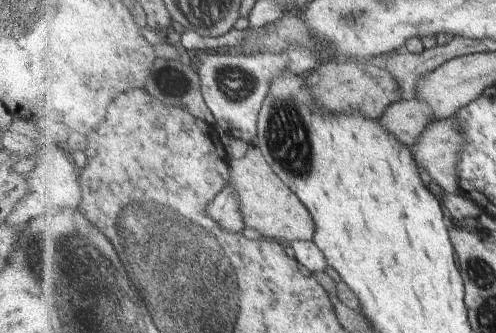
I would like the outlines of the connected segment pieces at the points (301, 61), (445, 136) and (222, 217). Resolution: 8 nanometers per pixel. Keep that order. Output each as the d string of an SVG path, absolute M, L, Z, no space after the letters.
M289 48L285 52L276 54L272 53L256 53L252 56L241 56L232 53L229 49L220 50L201 50L198 58L198 70L205 86L205 94L209 88L211 98L205 98L208 108L211 110L217 124L225 129L225 132L231 134L236 139L243 139L247 142L257 143L258 140L258 120L260 117L260 110L264 103L265 97L269 94L270 84L272 80L282 73L283 69L293 69L296 73L309 73L316 70L319 60L317 54L305 50L305 48Z
M449 117L431 123L429 128L421 135L420 141L411 148L420 167L428 172L431 180L439 184L442 190L464 196L465 193L462 192L460 187L458 164L462 157L461 152L465 142L466 136L464 135L462 120L459 117Z
M227 185L218 194L210 206L209 212L224 229L239 231L241 233L241 230L246 226L242 198L231 185Z

